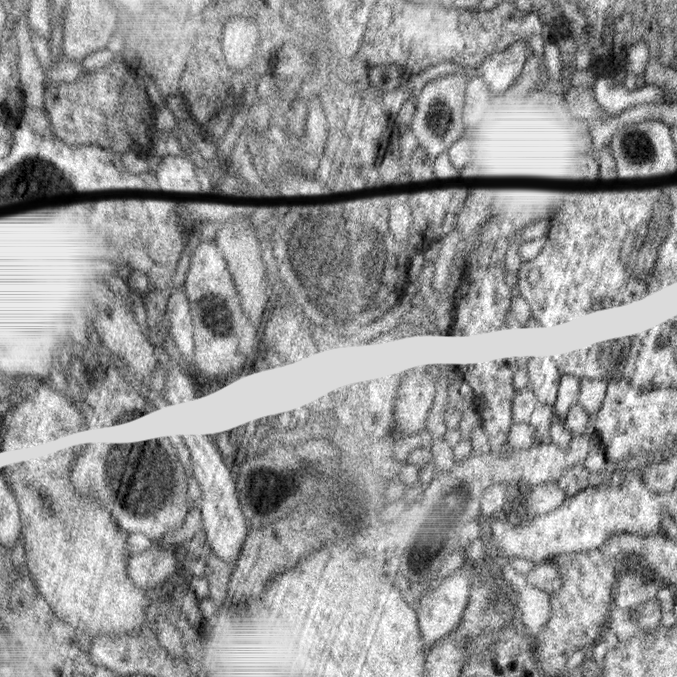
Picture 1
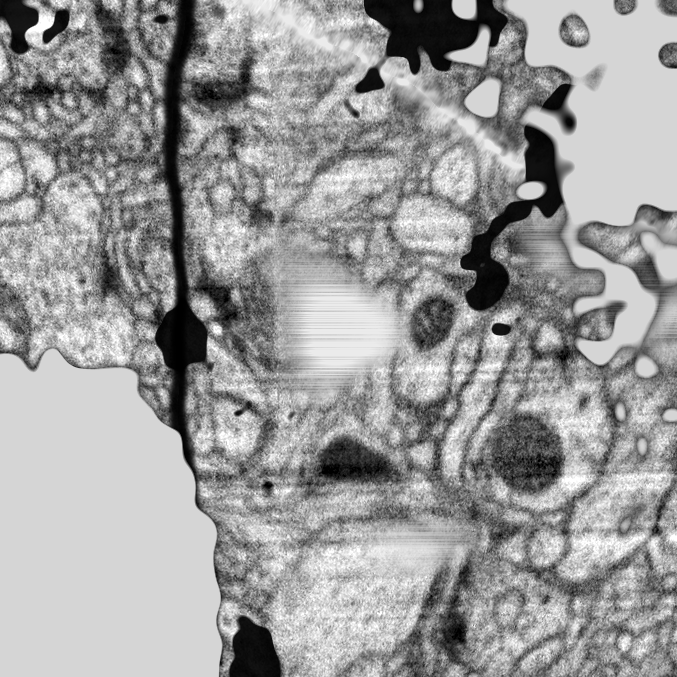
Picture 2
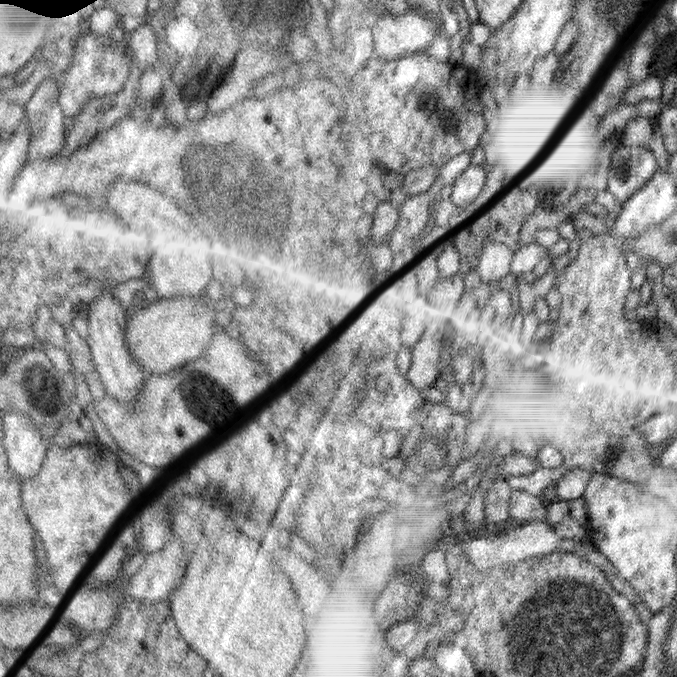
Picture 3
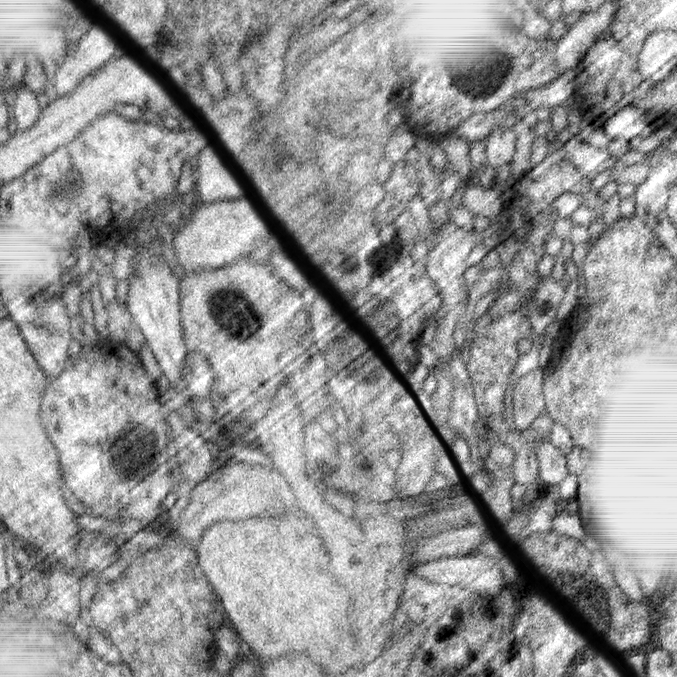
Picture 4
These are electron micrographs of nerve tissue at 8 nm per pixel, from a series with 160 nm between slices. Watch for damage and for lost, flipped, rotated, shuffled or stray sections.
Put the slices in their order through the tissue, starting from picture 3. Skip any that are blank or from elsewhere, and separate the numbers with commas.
3, 4, 2, 1

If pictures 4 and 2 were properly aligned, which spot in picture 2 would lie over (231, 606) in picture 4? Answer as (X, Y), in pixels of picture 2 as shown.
(422, 592)

